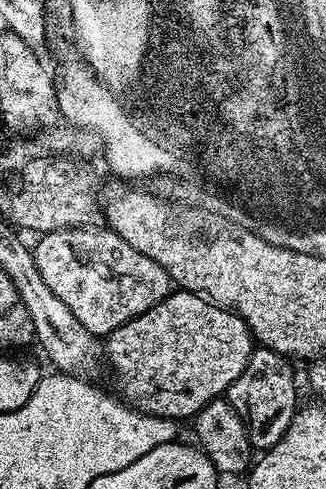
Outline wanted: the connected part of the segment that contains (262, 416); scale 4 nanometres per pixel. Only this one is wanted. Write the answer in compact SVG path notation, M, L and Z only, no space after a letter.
M263 346L253 347L250 362L246 370L227 390L226 399L232 409L240 415L248 440L253 449L267 450L281 440L292 424L298 411L296 404L296 376L292 373L289 357L279 356L274 350Z

